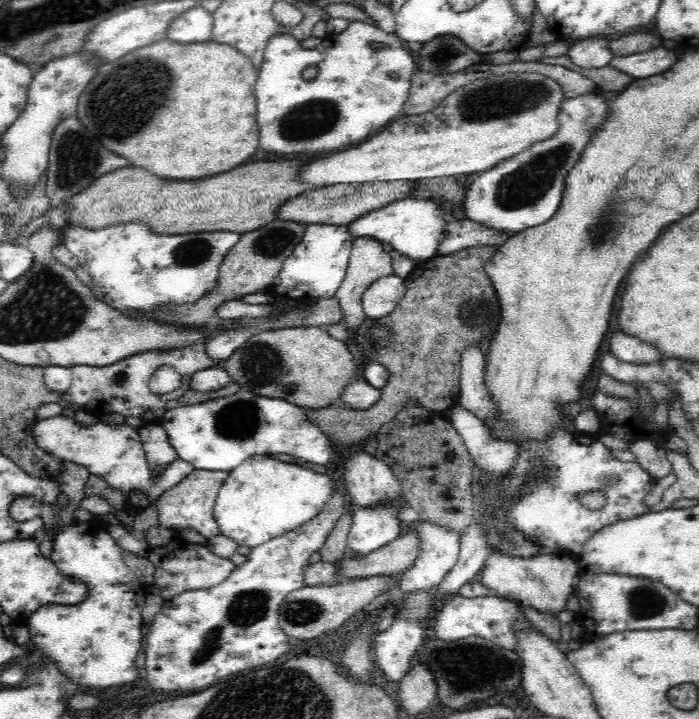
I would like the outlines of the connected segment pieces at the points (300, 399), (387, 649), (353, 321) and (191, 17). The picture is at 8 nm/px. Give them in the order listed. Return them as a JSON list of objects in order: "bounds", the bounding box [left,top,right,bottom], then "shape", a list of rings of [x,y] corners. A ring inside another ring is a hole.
[{"bounds":[222,328,356,408],"shape":[[[284,328],[284,330],[270,330],[254,334],[246,340],[224,364],[222,368],[228,372],[234,384],[242,386],[242,390],[250,390],[258,396],[280,398],[292,402],[300,408],[326,408],[340,402],[340,394],[348,386],[352,378],[356,378],[356,364],[354,356],[348,352],[348,344],[332,338],[324,328]]]},{"bounds":[374,616,424,680],"shape":[[[394,616],[394,622],[388,630],[374,636],[374,650],[378,658],[378,666],[382,668],[384,676],[390,680],[402,680],[408,674],[410,656],[424,640],[424,628],[416,620],[406,620]]]},{"bounds":[336,236,394,334],"shape":[[[360,236],[354,240],[352,244],[352,252],[350,252],[350,262],[348,262],[348,268],[346,268],[346,276],[340,284],[340,290],[336,290],[336,300],[340,302],[340,312],[342,312],[342,322],[346,324],[346,330],[348,334],[358,330],[358,326],[366,320],[366,314],[364,314],[364,308],[362,308],[362,296],[364,292],[370,288],[372,282],[380,280],[380,278],[386,278],[386,276],[392,276],[394,270],[392,270],[392,256],[390,252],[384,252],[382,248],[384,244],[378,244],[378,240],[374,238],[366,238],[366,236]]]},{"bounds":[166,4,214,44],"shape":[[[198,4],[188,12],[180,14],[176,20],[172,20],[166,38],[178,44],[204,44],[210,42],[212,32],[214,32],[214,18]]]}]

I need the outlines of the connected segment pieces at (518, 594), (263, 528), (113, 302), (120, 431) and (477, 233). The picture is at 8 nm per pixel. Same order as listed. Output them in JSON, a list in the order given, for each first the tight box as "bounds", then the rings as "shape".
[{"bounds":[482,550,582,616],"shape":[[[492,550],[484,570],[482,570],[482,586],[496,590],[502,600],[518,604],[522,610],[538,610],[542,614],[560,616],[566,610],[568,598],[576,596],[576,586],[580,584],[582,568],[576,564],[572,556],[566,554],[546,554],[546,556],[532,556],[532,558],[512,558],[504,552]]]},{"bounds":[214,456,336,550],"shape":[[[252,456],[228,474],[214,504],[214,518],[222,536],[232,538],[238,548],[248,546],[254,550],[312,520],[334,490],[336,482],[330,476],[300,468],[298,464],[286,464],[286,460],[276,456]]]},{"bounds":[62,222,242,310],"shape":[[[130,222],[108,228],[82,228],[82,226],[66,226],[62,228],[62,246],[66,246],[78,260],[80,266],[74,270],[78,278],[92,288],[92,294],[112,308],[136,308],[136,310],[154,310],[160,304],[188,304],[196,302],[212,288],[216,288],[216,280],[220,276],[220,264],[228,250],[232,250],[242,236],[238,232],[192,232],[192,234],[176,234],[176,236],[160,236],[154,234],[146,224]]]},{"bounds":[34,414,194,504],"shape":[[[60,414],[60,416],[36,422],[34,438],[36,438],[36,446],[48,452],[52,458],[84,466],[92,476],[104,480],[108,488],[114,488],[116,492],[122,492],[126,496],[130,496],[132,490],[142,490],[148,494],[150,504],[156,504],[156,500],[164,492],[168,492],[168,488],[174,488],[176,484],[180,484],[180,480],[184,480],[194,472],[192,464],[178,458],[168,466],[168,470],[160,474],[158,480],[152,480],[152,472],[146,460],[146,450],[142,446],[140,432],[122,422],[120,426],[108,426],[104,422],[84,426],[84,424],[78,424],[72,416]]]},{"bounds":[438,214,512,256],"shape":[[[442,214],[444,220],[444,240],[438,246],[438,256],[450,256],[462,248],[470,246],[502,246],[506,244],[512,234],[504,234],[502,230],[484,228],[472,220],[454,220],[452,214]]]}]

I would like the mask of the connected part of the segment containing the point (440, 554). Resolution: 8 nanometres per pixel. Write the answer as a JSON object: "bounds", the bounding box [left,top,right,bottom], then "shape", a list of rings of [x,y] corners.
{"bounds":[400,522,460,594],"shape":[[[418,522],[412,530],[416,530],[420,538],[420,552],[418,558],[414,560],[414,566],[402,574],[400,580],[400,590],[406,594],[412,592],[432,592],[436,586],[440,586],[446,578],[446,574],[456,566],[458,556],[460,556],[460,534],[456,534],[450,528],[436,526],[432,522]]]}

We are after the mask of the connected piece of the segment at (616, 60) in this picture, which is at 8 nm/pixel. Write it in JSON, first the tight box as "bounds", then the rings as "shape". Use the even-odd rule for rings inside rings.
{"bounds":[608,46,678,78],"shape":[[[660,46],[660,48],[654,48],[654,50],[644,52],[644,54],[612,56],[608,66],[614,66],[620,72],[626,72],[632,78],[648,78],[648,76],[660,74],[660,72],[666,72],[668,68],[672,68],[676,64],[676,60],[678,58],[674,56],[674,52]]]}

